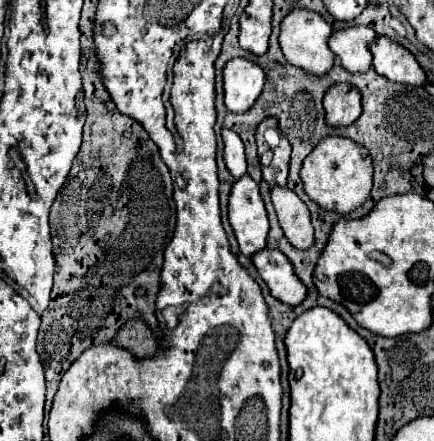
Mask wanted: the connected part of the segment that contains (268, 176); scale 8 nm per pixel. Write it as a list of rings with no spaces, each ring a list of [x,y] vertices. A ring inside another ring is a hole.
[[[281,135],[281,141],[273,151],[273,159],[267,167],[261,167],[263,179],[269,185],[287,185],[287,171],[289,171],[289,155],[291,155],[291,145],[285,135]]]

